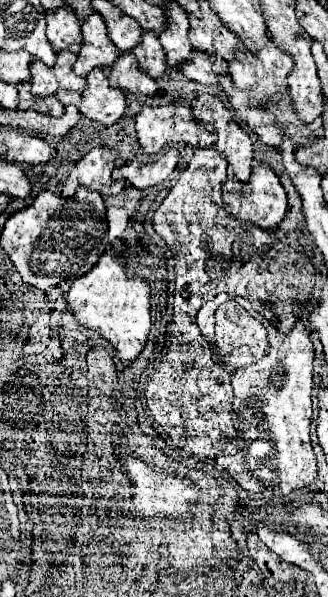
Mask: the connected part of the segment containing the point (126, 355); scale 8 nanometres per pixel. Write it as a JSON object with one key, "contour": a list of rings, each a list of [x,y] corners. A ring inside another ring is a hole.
{"contour":[[[109,249],[105,251],[97,265],[85,273],[85,277],[77,277],[73,279],[71,283],[71,289],[67,293],[67,303],[69,303],[69,311],[75,315],[77,323],[89,327],[89,329],[95,329],[99,331],[107,341],[113,343],[113,347],[117,349],[119,357],[123,361],[133,361],[141,349],[145,347],[145,341],[147,341],[147,333],[149,333],[149,327],[151,327],[151,307],[149,307],[149,283],[145,277],[141,275],[133,275],[129,277],[127,275],[127,265],[123,261],[123,257],[119,257],[119,253],[115,249]]]}

